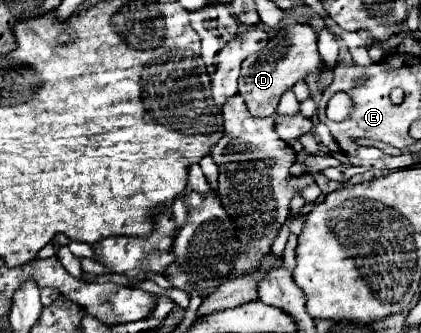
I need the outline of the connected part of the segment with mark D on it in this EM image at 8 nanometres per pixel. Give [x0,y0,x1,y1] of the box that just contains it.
[239,24,321,118]

